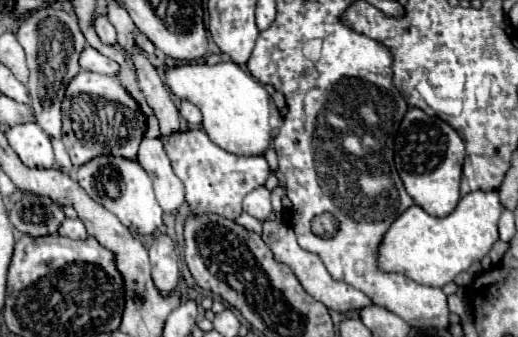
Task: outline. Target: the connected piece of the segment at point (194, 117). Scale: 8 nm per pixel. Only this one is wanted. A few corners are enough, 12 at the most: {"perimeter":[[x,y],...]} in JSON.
{"perimeter":[[181,102],[179,112],[191,126],[201,124],[201,112]]}

